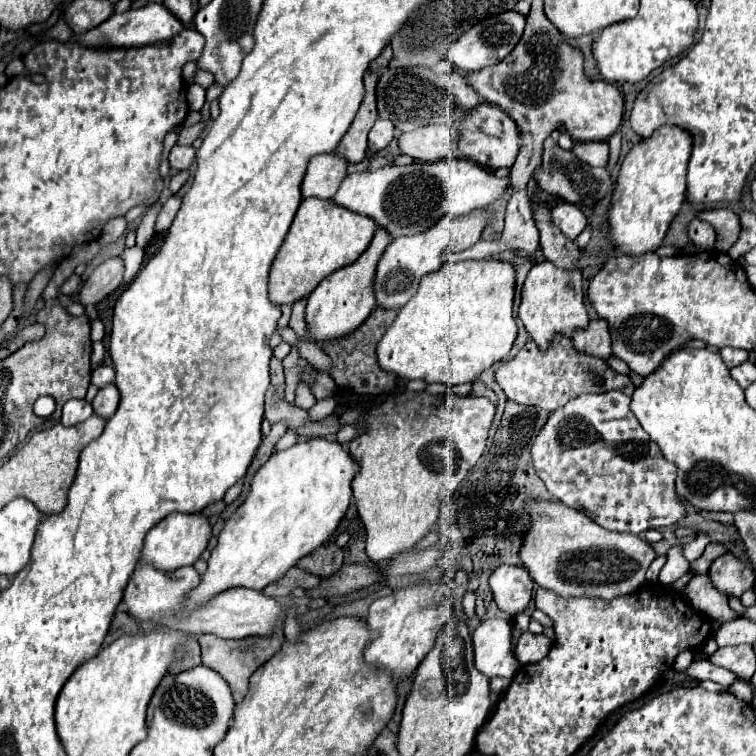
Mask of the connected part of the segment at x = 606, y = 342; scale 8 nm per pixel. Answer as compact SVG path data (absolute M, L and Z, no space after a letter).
M594 320L588 324L586 330L576 330L572 334L572 344L578 352L586 352L602 360L608 360L612 356L610 330L604 320Z

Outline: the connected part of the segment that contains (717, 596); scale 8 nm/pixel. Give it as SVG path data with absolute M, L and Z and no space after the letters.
M696 576L684 588L684 596L692 608L716 622L728 622L738 618L738 614L728 606L728 598L710 584L708 576Z

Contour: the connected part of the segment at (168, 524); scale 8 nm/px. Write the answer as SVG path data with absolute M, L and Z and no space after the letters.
M170 514L162 522L158 522L146 536L144 548L140 554L142 564L152 564L156 570L168 574L176 568L192 566L200 554L206 550L208 540L212 536L212 528L204 514Z

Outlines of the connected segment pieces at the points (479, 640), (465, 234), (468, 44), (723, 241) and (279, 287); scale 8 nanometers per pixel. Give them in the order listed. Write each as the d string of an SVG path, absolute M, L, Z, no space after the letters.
M492 618L480 622L480 626L472 632L476 668L488 678L492 676L512 678L520 664L510 654L510 640L512 640L510 620Z
M488 210L472 212L470 216L444 216L428 232L394 238L384 250L376 268L374 276L376 306L386 310L400 310L410 300L410 296L416 294L420 278L430 272L438 272L438 268L442 268L442 264L448 260L448 250L460 252L474 246L480 240L480 234L488 224L488 220L490 220Z
M508 10L508 12L496 14L496 16L488 16L482 22L474 24L458 40L448 42L448 44L440 44L440 52L448 62L452 62L452 66L456 70L462 70L462 72L482 70L486 66L498 64L504 56L508 56L512 52L512 48L518 44L522 30L524 30L524 16L514 10Z
M718 208L718 210L708 210L708 212L700 212L698 218L706 220L712 224L712 228L718 232L718 244L716 250L718 252L728 252L728 248L732 248L732 244L736 244L738 236L740 236L740 216L734 214L732 210L726 208Z
M304 198L294 216L292 228L288 230L286 240L272 264L268 284L270 300L274 304L294 304L296 300L310 296L310 292L326 276L354 264L372 242L376 230L376 222L368 216L354 214L342 206L332 204L330 200Z

